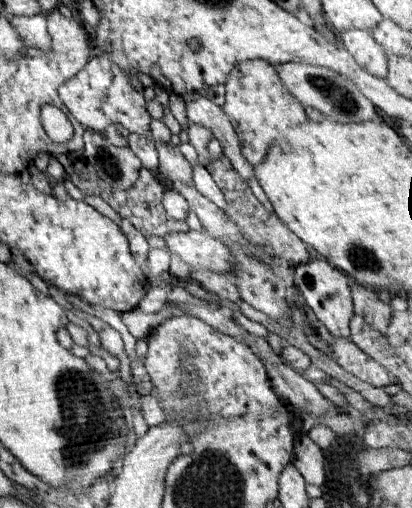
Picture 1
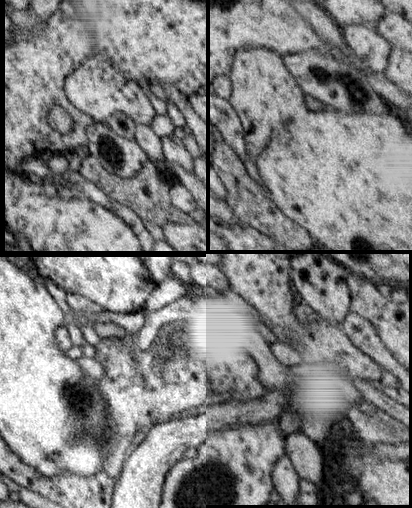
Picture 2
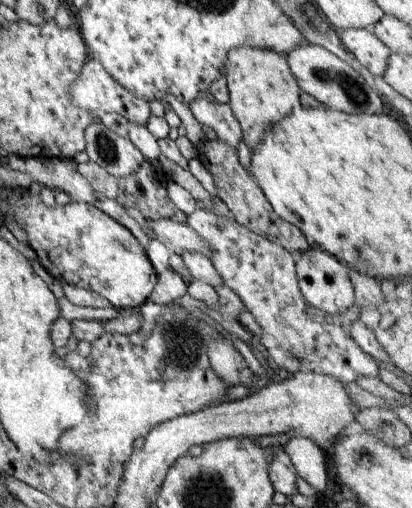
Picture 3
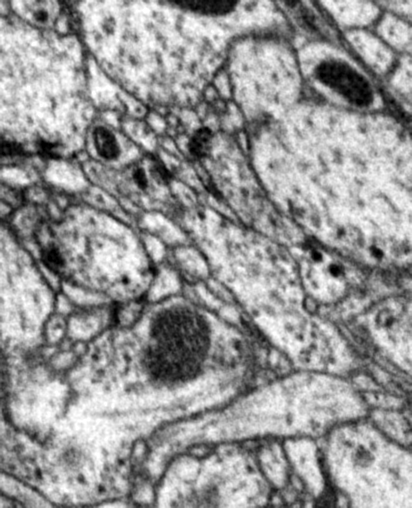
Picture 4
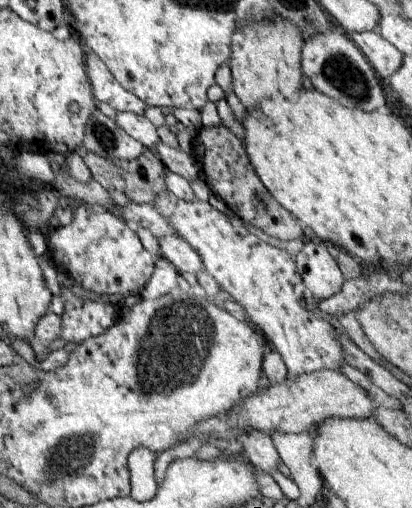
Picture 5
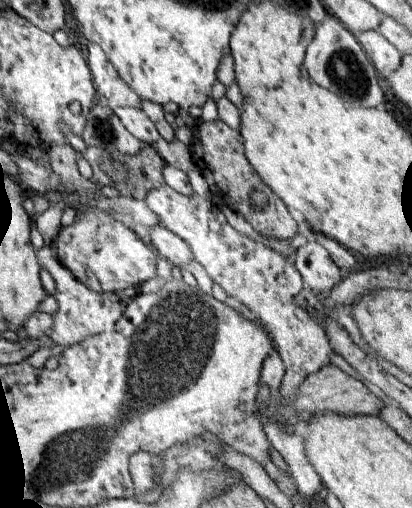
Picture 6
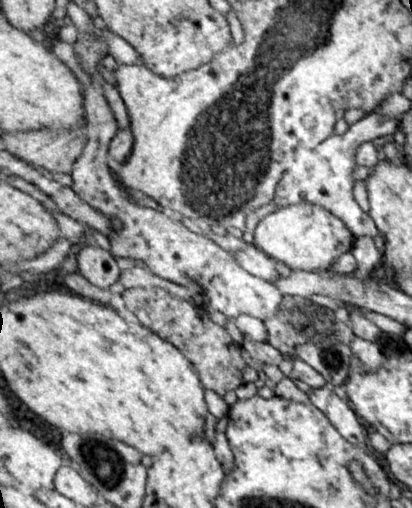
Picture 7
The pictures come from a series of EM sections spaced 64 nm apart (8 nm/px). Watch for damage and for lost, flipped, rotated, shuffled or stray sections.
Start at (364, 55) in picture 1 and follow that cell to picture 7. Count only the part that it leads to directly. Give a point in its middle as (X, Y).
(69, 482)

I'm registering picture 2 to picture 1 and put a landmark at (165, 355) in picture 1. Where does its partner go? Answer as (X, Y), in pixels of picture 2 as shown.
(165, 357)

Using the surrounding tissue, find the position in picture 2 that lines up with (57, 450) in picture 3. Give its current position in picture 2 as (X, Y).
(57, 452)

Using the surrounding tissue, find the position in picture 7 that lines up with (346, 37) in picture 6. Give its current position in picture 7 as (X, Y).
(110, 494)

